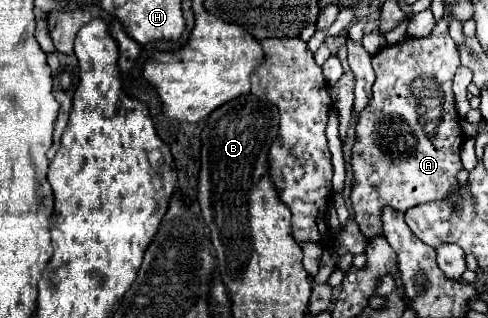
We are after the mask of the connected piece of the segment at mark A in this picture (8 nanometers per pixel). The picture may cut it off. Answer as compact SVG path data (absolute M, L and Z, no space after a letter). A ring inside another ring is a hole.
M445 18L435 24L429 36L407 38L381 48L373 56L377 80L371 102L357 116L355 144L351 148L353 222L367 240L383 236L381 212L385 206L405 212L417 204L443 200L459 188L457 172L463 168L459 152L465 134L451 90L459 66L459 50L449 36Z

